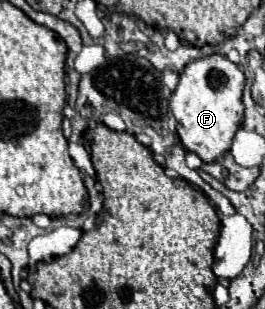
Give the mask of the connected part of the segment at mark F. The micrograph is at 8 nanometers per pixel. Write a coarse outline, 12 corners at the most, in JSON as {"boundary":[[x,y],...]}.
{"boundary":[[222,54],[188,62],[170,100],[204,162],[230,150],[244,72]]}

